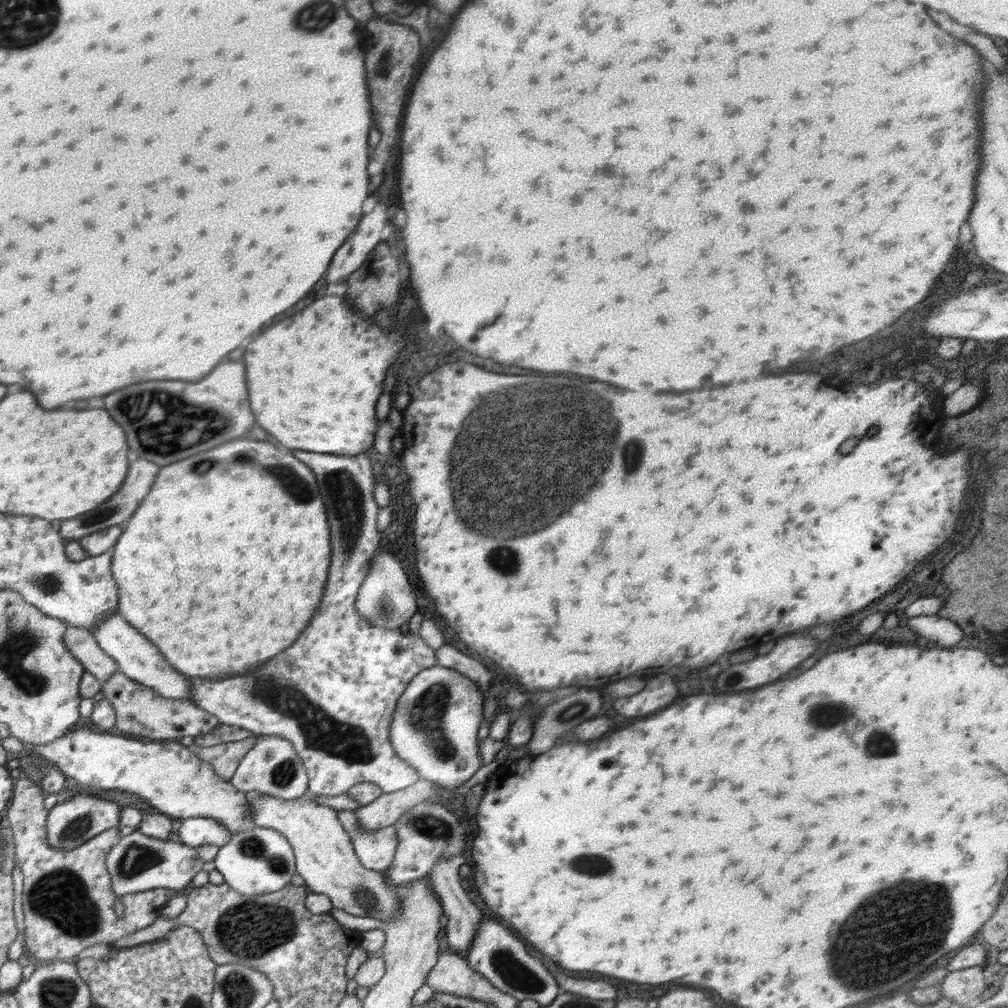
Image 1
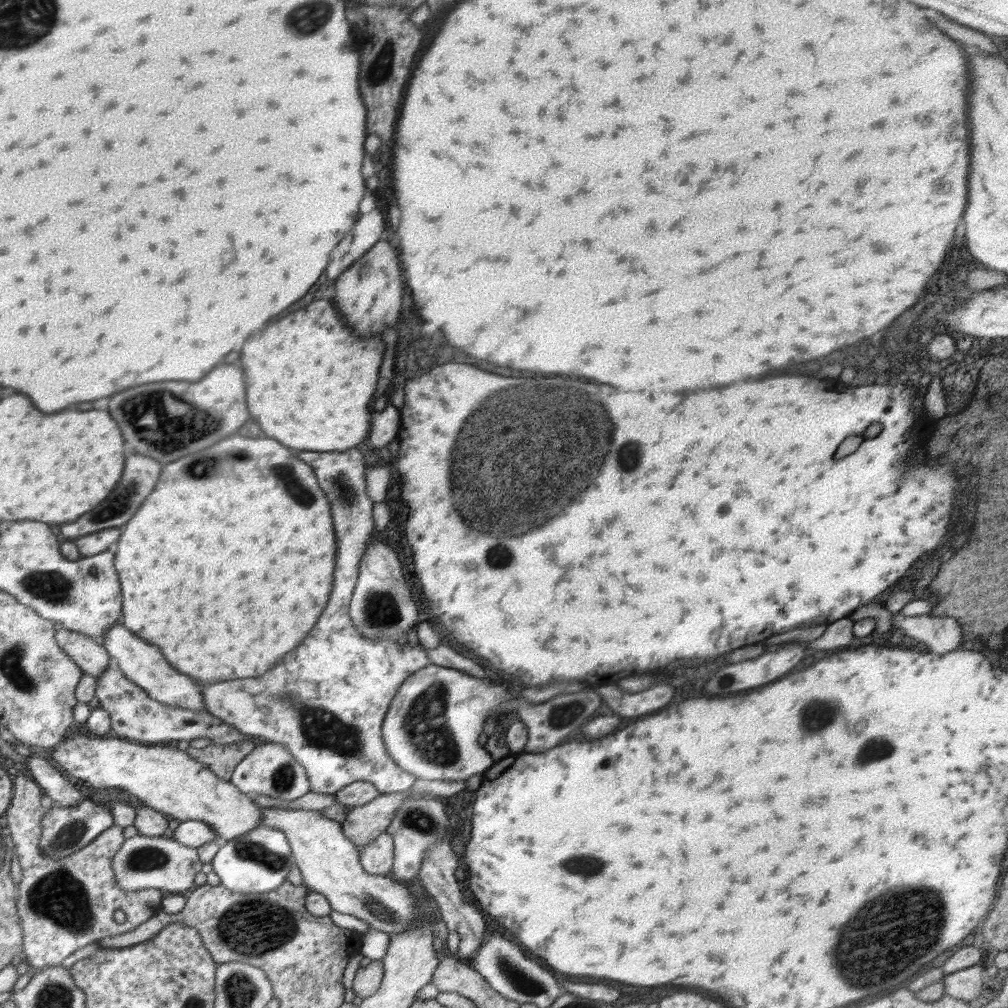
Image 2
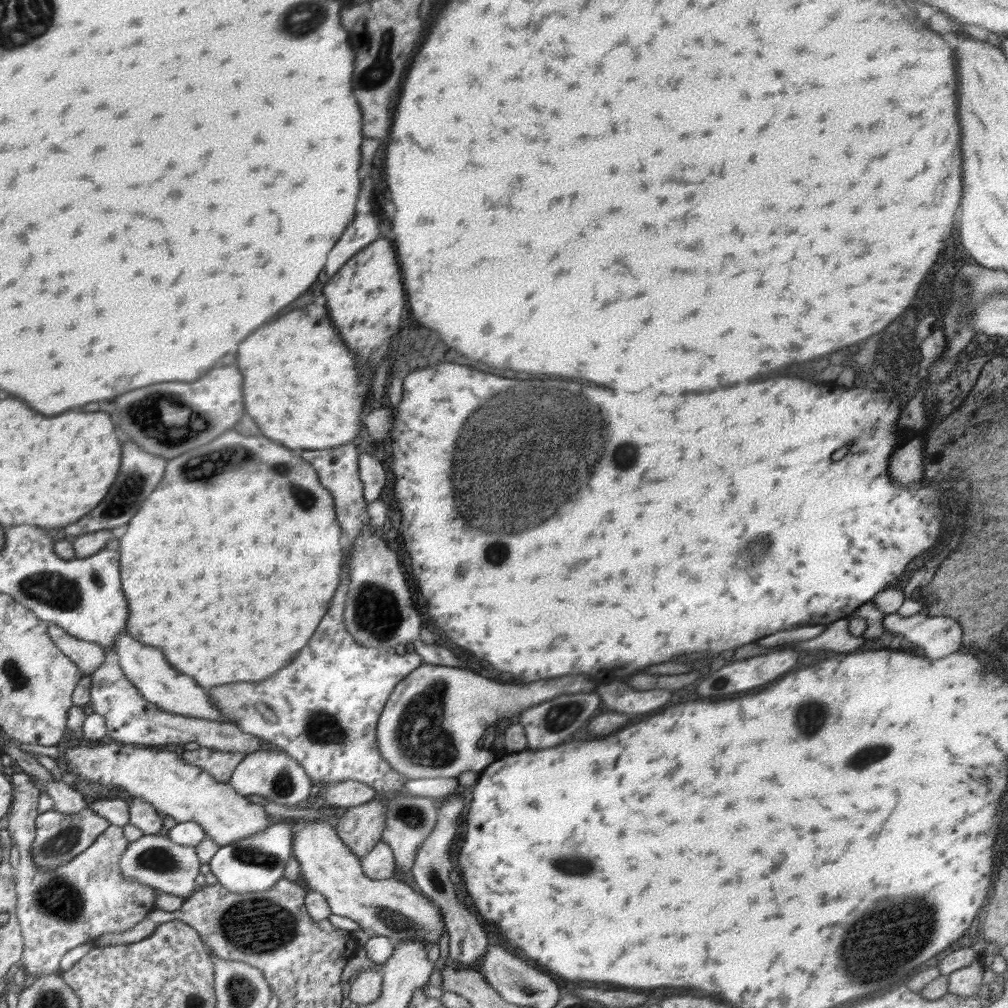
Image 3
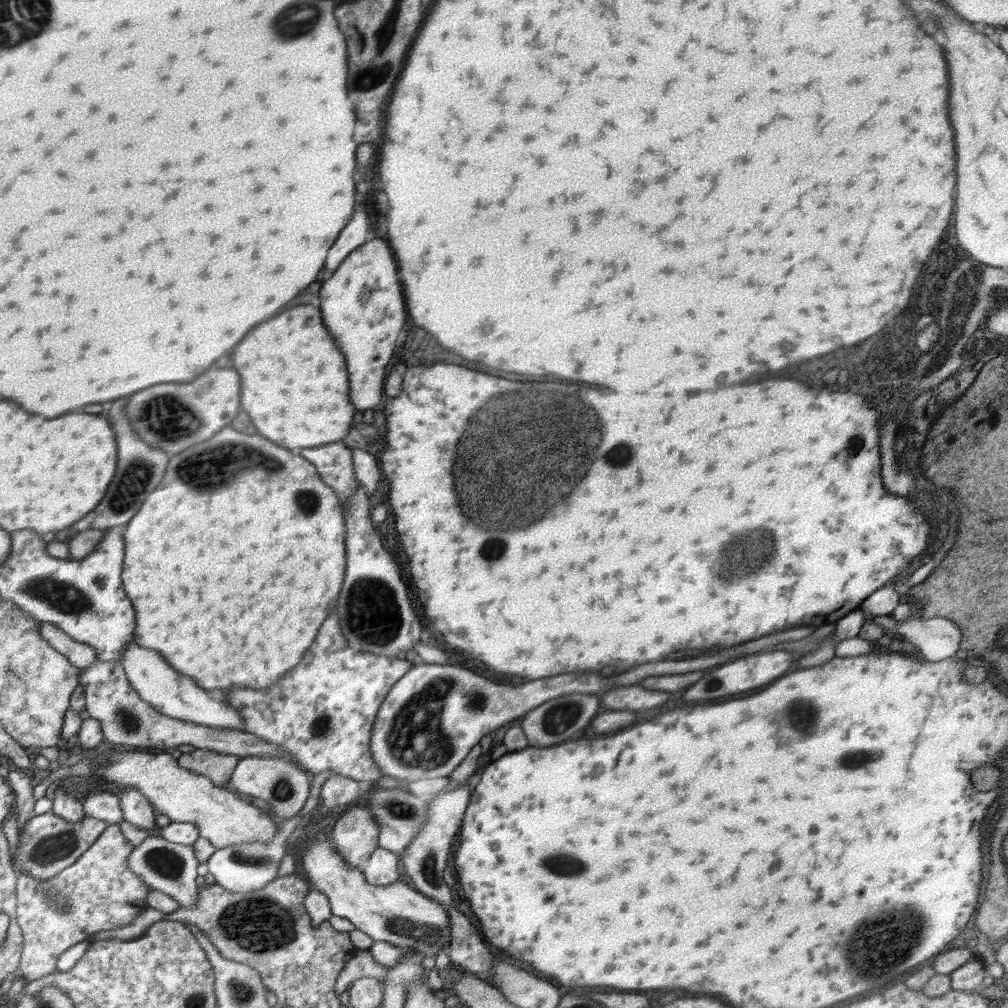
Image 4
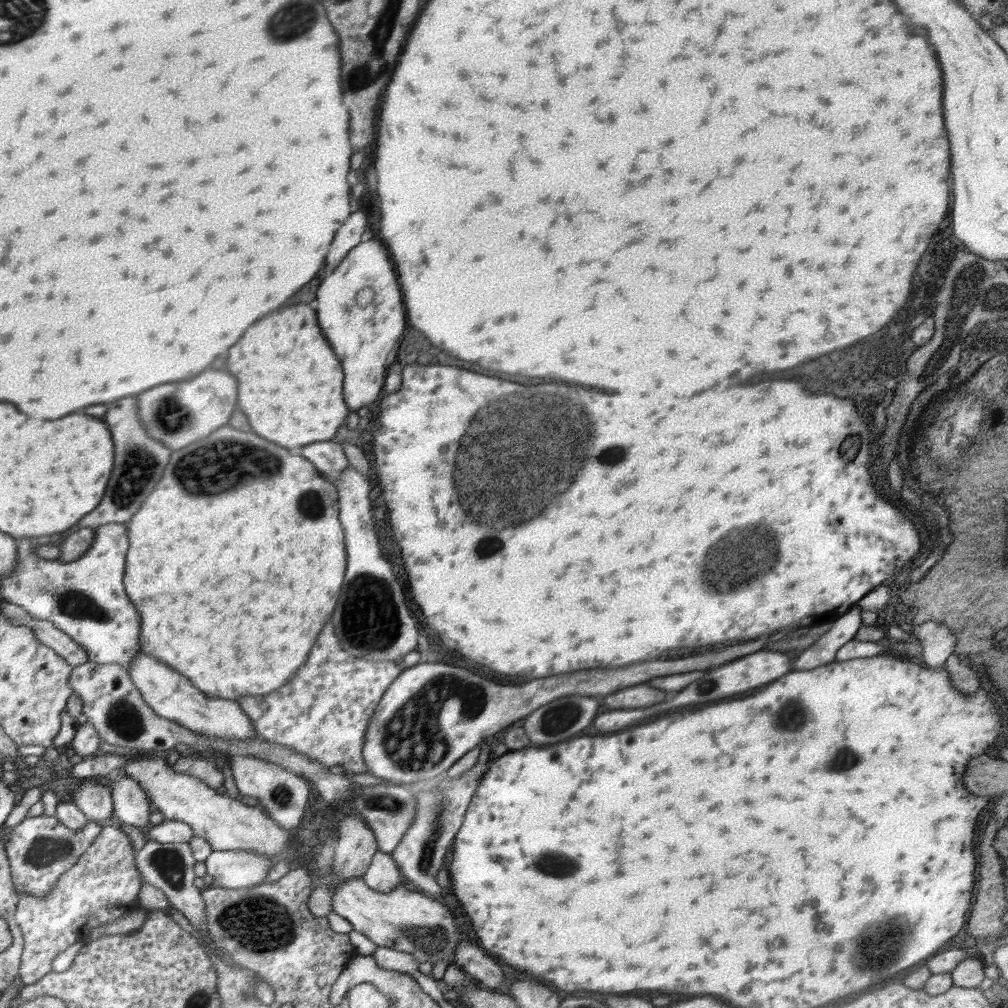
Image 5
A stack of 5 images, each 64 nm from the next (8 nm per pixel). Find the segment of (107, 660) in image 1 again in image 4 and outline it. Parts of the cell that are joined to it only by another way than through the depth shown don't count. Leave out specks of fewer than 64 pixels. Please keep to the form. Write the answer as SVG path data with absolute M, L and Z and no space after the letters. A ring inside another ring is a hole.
M40 622L40 634L48 640L60 654L67 655L68 660L80 669L96 662L96 649L92 645L74 640L66 631L53 622Z

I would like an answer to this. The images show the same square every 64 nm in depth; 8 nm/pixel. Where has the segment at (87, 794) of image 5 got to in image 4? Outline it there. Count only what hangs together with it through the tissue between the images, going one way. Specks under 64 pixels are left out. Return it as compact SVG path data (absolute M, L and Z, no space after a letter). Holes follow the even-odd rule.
M108 792L89 793L83 802L83 812L91 818L104 820L111 825L124 822L119 796Z

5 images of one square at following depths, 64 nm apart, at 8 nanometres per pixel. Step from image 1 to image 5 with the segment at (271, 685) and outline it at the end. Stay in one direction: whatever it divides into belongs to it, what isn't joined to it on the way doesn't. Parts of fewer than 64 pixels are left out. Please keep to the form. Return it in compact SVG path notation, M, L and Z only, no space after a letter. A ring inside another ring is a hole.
M312 442L299 448L297 453L312 462L325 480L333 485L350 465L342 445L336 442ZM328 621L328 624L322 628L322 632L318 634L318 640L312 646L306 662L300 666L300 670L296 670L296 674L290 677L286 684L267 695L242 695L236 701L240 704L242 712L249 716L258 737L280 743L328 769L330 766L344 766L344 772L364 774L368 773L368 767L362 757L362 746L364 746L368 722L388 686L404 670L406 666L401 661L374 662L366 657L352 657L348 652L344 652L340 641L334 634L334 625Z

